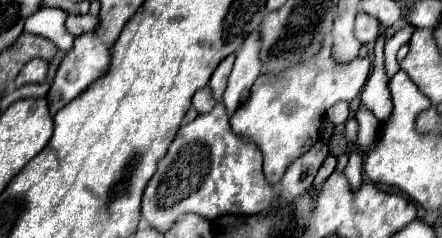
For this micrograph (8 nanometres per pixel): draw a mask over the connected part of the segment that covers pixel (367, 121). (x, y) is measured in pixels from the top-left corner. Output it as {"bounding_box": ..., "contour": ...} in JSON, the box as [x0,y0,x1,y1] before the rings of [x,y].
{"bounding_box":[356,107,378,153],"contour":[[[360,107],[356,113],[356,121],[358,121],[358,139],[356,145],[368,153],[368,149],[372,147],[372,143],[376,141],[376,129],[378,129],[378,121],[376,117],[372,117],[372,113],[368,113],[368,109]]]}

